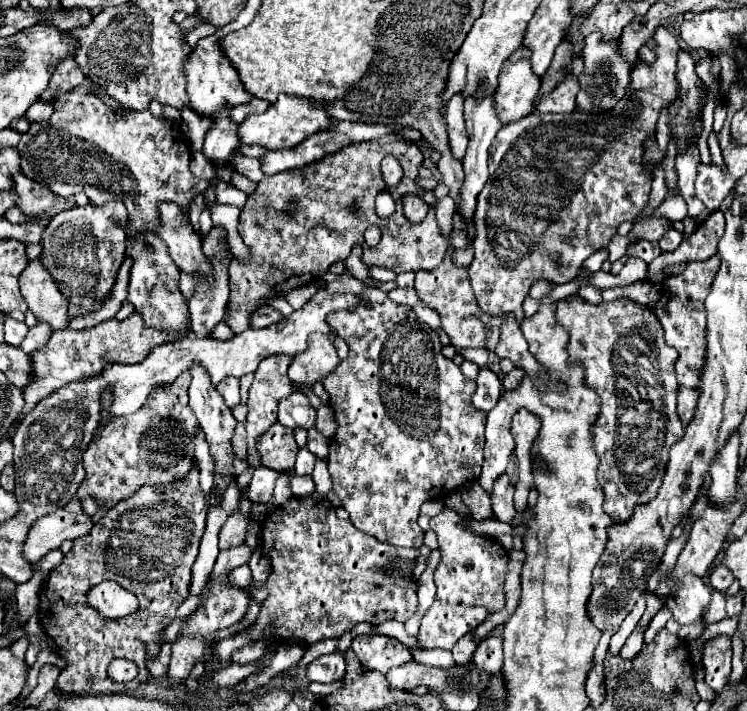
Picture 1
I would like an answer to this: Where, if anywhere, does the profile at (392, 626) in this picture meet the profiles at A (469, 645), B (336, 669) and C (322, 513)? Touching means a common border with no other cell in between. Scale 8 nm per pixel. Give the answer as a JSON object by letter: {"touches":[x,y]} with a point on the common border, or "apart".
{"A":"apart","B":"apart","C":{"touches":[390,619]}}

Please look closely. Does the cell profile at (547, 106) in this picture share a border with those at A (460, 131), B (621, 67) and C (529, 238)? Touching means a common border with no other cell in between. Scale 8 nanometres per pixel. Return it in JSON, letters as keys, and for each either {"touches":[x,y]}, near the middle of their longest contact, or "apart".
{"A":"apart","B":{"touches":[578,92]},"C":{"touches":[554,112]}}

